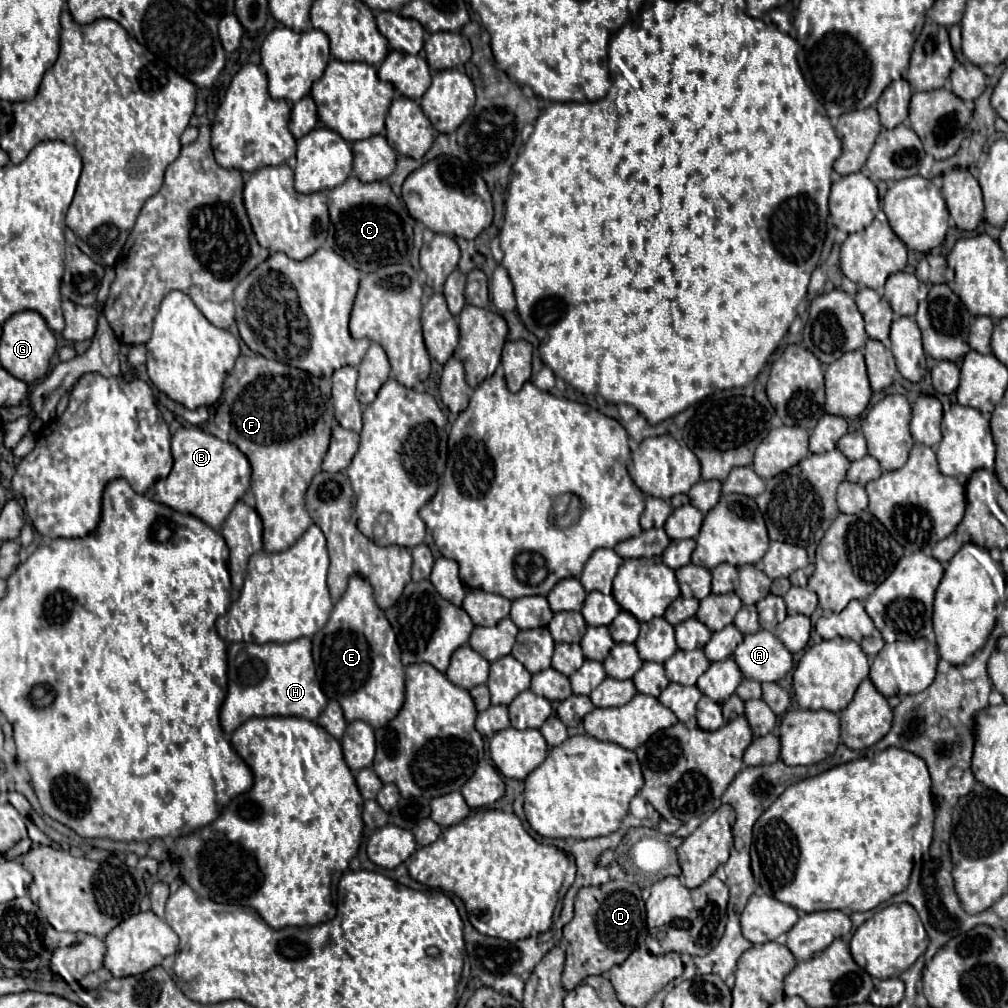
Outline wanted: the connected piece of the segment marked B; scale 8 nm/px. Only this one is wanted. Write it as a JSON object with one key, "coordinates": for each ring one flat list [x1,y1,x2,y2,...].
{"coordinates":[[180,427,172,435,172,457,170,475,154,483,144,495,156,503,164,503,166,499,168,507,190,513,210,527,220,529,232,507,250,487,250,463,244,453,236,445,220,441,198,427]]}

